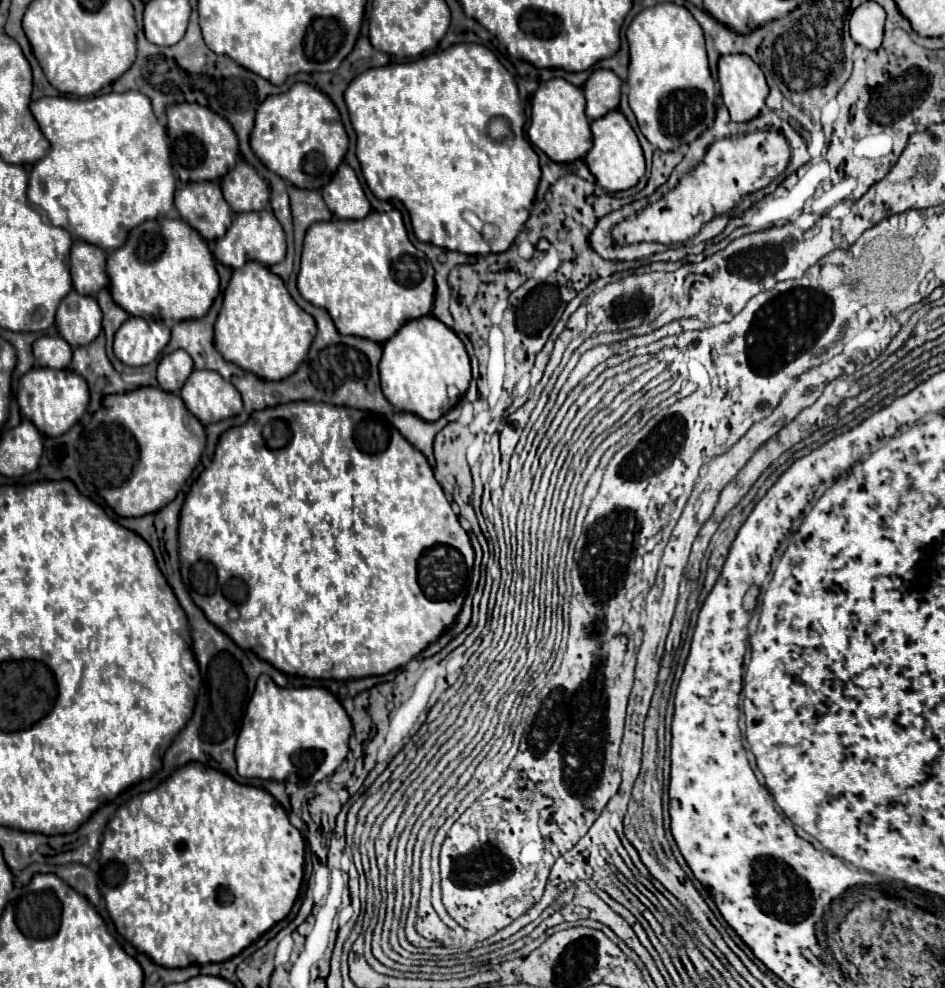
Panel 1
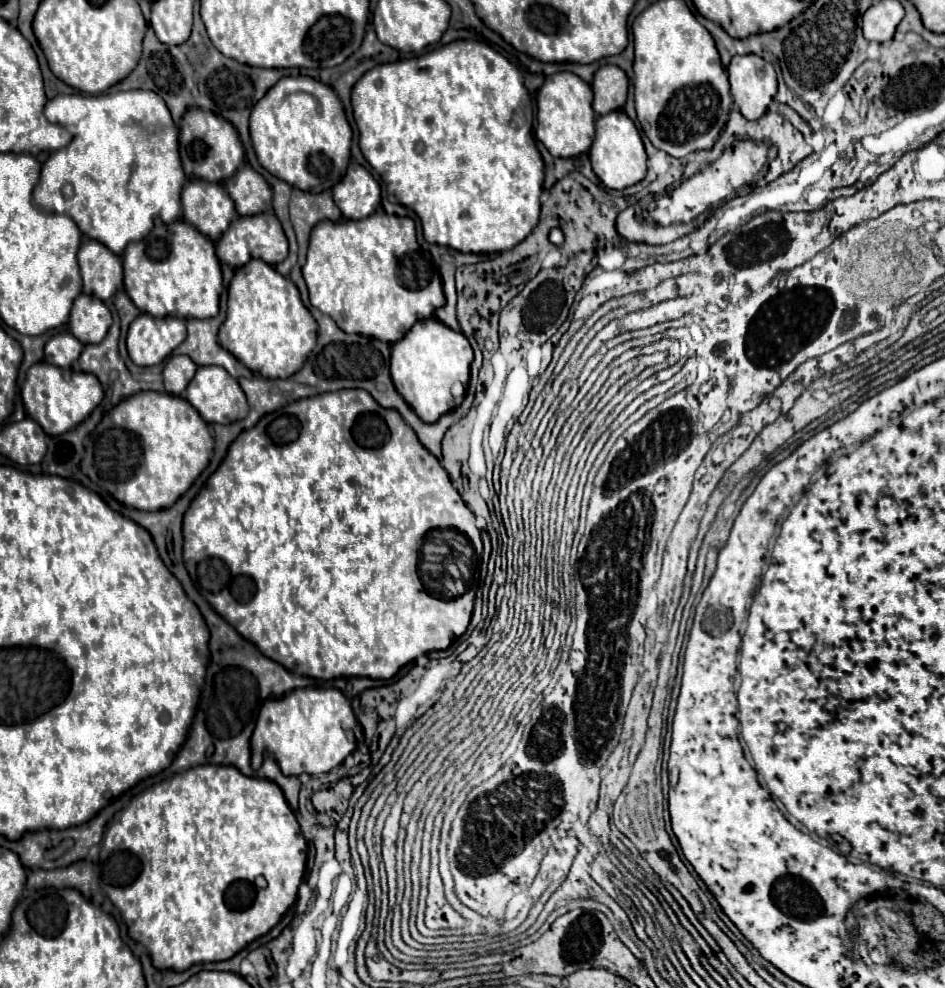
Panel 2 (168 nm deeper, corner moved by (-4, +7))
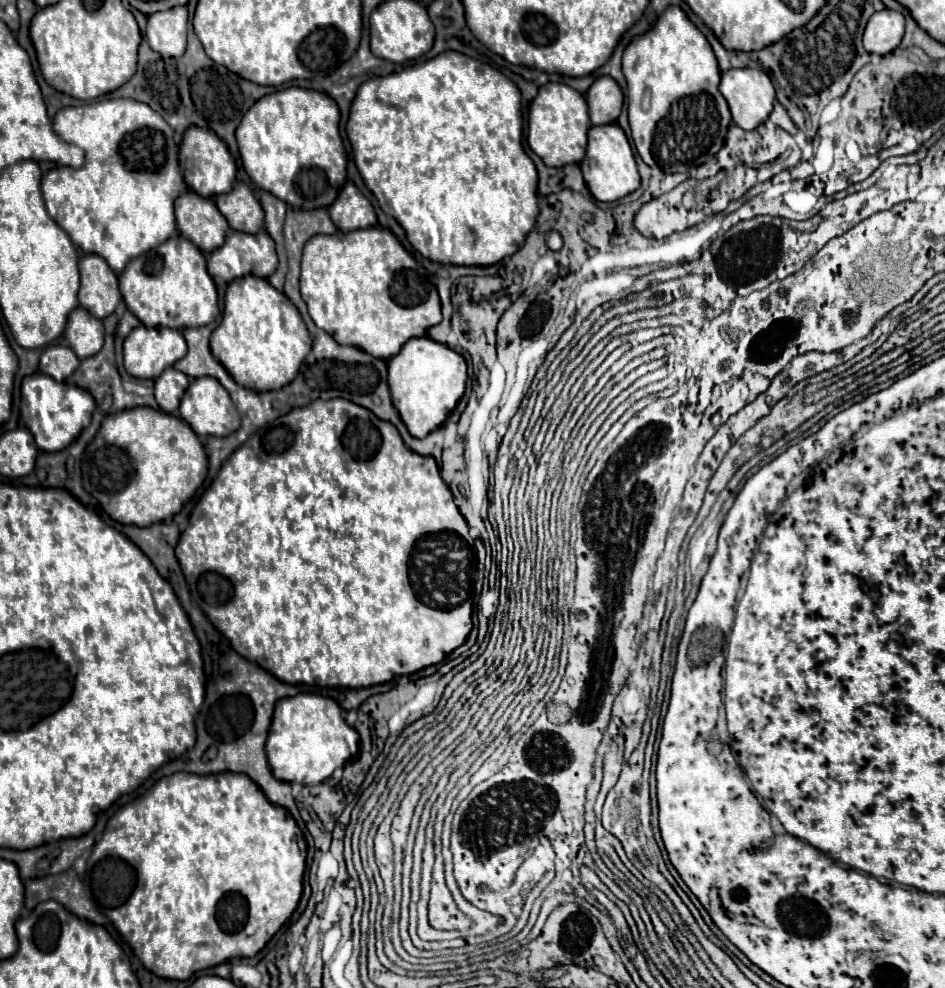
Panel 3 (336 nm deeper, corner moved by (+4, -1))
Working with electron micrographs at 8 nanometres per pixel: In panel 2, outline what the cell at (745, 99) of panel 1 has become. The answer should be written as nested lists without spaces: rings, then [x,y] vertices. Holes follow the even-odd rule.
[[[757,54],[733,56],[727,66],[731,96],[747,120],[757,120],[765,114],[777,92],[777,76],[769,62]]]

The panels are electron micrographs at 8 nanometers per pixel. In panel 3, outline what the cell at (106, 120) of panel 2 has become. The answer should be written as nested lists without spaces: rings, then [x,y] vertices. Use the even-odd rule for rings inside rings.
[[[121,98],[96,100],[77,108],[59,110],[53,128],[65,142],[85,150],[85,164],[81,168],[51,170],[41,180],[43,200],[49,210],[49,216],[69,234],[69,238],[83,252],[99,254],[117,274],[133,256],[155,248],[157,244],[165,242],[171,234],[175,234],[177,226],[173,216],[173,200],[187,192],[177,162],[177,144],[173,140],[173,128],[169,128],[169,124],[165,124],[165,120],[157,116],[157,112],[153,112],[147,104],[139,104],[141,102],[137,100]]]

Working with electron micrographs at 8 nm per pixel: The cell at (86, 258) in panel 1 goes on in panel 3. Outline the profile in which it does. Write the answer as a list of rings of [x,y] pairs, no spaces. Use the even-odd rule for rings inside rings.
[[[87,254],[79,260],[81,288],[79,306],[89,308],[93,316],[103,320],[109,316],[121,300],[117,274],[107,266],[107,262],[97,254]]]

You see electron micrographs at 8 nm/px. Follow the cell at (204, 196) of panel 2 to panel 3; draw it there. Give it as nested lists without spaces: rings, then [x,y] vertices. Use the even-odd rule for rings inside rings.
[[[195,192],[179,196],[175,200],[175,218],[181,236],[193,240],[205,254],[211,254],[225,242],[229,224],[209,198]]]

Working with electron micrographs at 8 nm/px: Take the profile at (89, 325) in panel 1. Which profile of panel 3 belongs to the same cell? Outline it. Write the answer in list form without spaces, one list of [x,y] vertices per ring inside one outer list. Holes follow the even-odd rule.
[[[75,308],[69,316],[65,338],[79,360],[95,356],[103,346],[103,322],[91,316],[85,308]]]

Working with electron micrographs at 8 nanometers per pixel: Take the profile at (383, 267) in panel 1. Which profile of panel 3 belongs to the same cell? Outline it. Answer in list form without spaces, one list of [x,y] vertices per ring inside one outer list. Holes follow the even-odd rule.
[[[383,228],[313,236],[303,248],[301,296],[313,322],[335,342],[361,348],[381,360],[393,358],[409,338],[425,336],[431,326],[441,322],[441,300],[437,288],[429,284],[429,274],[401,246],[395,234]]]

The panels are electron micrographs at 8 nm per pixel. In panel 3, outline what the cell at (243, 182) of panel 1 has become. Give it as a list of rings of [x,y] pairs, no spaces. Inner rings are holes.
[[[237,182],[231,192],[215,198],[219,212],[227,218],[229,226],[237,232],[259,232],[263,226],[263,208],[253,196],[251,188]]]

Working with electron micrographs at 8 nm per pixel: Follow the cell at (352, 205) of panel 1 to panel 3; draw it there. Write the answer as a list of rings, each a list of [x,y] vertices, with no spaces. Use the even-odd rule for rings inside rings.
[[[347,182],[343,186],[337,200],[327,210],[333,224],[341,232],[377,226],[377,216],[371,202],[361,194],[361,190],[353,182]]]

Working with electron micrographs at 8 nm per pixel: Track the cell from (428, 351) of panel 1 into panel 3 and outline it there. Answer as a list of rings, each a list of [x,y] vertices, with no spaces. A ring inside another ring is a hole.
[[[427,336],[407,340],[401,352],[389,360],[389,390],[393,406],[413,438],[425,438],[445,422],[465,392],[465,382],[467,364],[463,356]]]

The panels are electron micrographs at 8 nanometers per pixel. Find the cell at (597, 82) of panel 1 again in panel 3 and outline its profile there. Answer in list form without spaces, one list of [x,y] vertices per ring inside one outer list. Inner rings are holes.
[[[611,76],[597,78],[585,98],[589,104],[591,124],[603,126],[617,122],[623,108],[623,92]]]

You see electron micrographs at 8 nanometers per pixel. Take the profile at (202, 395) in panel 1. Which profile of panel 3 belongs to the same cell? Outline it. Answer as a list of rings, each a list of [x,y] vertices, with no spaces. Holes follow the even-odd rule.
[[[203,376],[203,378],[197,378],[197,380],[191,382],[191,386],[187,388],[187,392],[185,392],[183,400],[181,400],[179,416],[199,436],[229,436],[241,424],[239,412],[237,412],[235,404],[231,402],[229,394],[225,392],[225,388],[221,388],[221,384],[217,384],[217,380],[213,380],[209,376]]]

